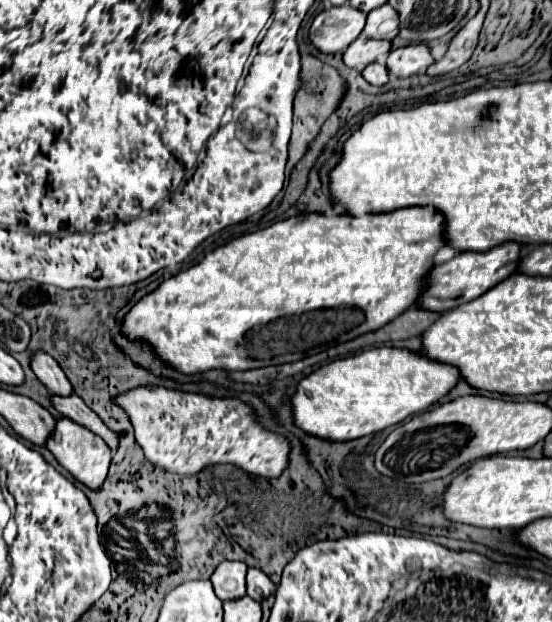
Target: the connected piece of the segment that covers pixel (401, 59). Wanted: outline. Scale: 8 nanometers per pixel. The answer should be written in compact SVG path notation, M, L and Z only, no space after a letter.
M410 44L404 48L392 50L386 62L388 70L400 78L408 78L412 74L426 72L426 68L432 64L434 64L434 58L426 44Z

